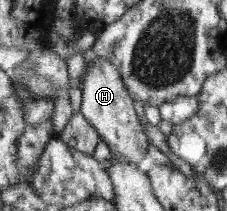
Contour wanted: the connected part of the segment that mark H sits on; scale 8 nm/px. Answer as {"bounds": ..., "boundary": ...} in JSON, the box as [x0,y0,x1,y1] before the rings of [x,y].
{"bounds":[80,60,149,163],"boundary":[[[109,60],[93,63],[85,75],[80,113],[95,129],[112,155],[127,159],[127,163],[141,163],[147,155],[149,140],[135,112],[135,103],[118,68]]]}

